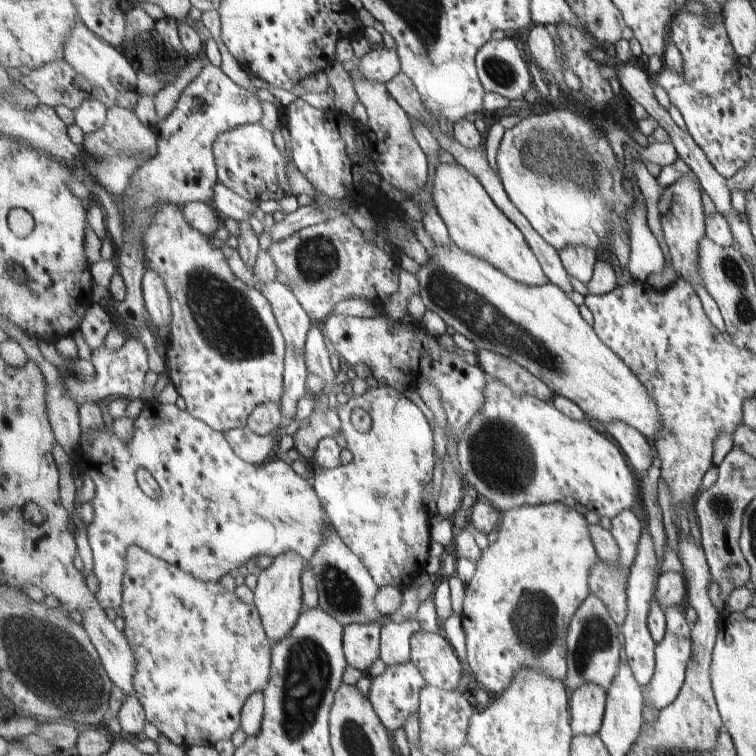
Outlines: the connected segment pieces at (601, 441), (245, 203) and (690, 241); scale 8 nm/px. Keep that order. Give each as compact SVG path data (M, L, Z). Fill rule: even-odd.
M487 374L486 385L484 388L485 404L475 416L474 419L467 425L465 430L465 436L463 436L463 444L459 446L459 460L461 460L461 472L465 472L464 476L467 476L467 480L481 492L481 495L485 496L485 488L492 486L495 489L495 506L501 508L502 512L511 508L517 508L517 506L524 505L541 505L541 504L553 504L556 501L561 504L566 504L569 508L578 507L578 509L589 512L594 511L599 517L607 517L610 520L617 518L619 514L625 512L625 510L635 510L635 506L644 504L644 495L640 488L640 478L634 469L630 466L628 459L623 456L624 452L619 450L619 446L612 440L599 434L588 420L585 419L572 419L565 413L562 413L552 400L546 401L545 399L537 398L530 394L518 395L514 393L514 390L497 377L493 377Z
M221 181L215 186L215 202L213 204L224 219L229 218L236 221L248 219L256 209L253 208L250 201L231 188L227 188Z
M682 175L672 185L664 188L658 207L661 212L662 227L668 242L671 262L678 276L686 281L698 283L704 287L699 266L699 245L705 232L705 214L703 214L703 186L698 176Z

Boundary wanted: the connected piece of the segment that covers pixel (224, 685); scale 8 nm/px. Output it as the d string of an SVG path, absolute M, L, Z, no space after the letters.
M133 546L127 552L127 572L124 578L124 598L122 610L124 621L126 622L125 632L128 635L135 654L137 654L138 673L135 677L135 688L137 688L138 699L145 708L146 716L162 735L173 740L175 744L185 747L189 750L193 746L215 746L221 740L232 741L237 730L241 728L242 711L248 699L254 693L264 692L272 678L272 644L260 616L260 611L255 604L247 604L237 598L234 591L227 590L222 582L203 582L191 574L184 572L179 566L171 565L151 552L143 550L141 546Z

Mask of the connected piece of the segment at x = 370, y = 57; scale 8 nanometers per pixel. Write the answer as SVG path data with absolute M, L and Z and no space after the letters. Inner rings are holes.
M370 50L361 58L361 72L367 74L371 80L387 84L402 72L398 50Z

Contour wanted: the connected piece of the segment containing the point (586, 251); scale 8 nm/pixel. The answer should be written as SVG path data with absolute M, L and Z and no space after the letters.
M567 245L560 250L560 257L567 272L585 285L594 275L598 254L593 247L585 245Z

